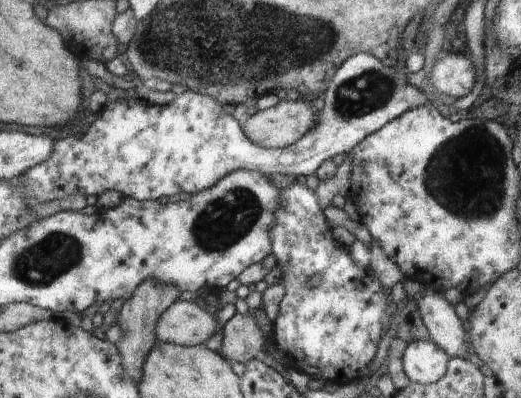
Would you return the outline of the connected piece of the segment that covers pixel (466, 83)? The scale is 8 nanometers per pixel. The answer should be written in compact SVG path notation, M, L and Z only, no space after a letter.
M444 48L432 68L430 83L440 94L464 97L472 89L474 77L474 65L464 54Z

